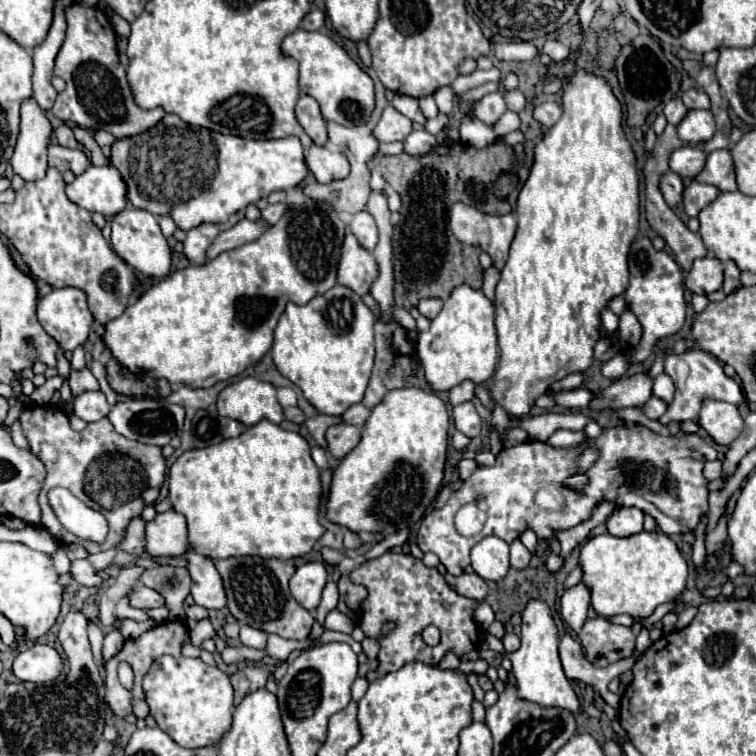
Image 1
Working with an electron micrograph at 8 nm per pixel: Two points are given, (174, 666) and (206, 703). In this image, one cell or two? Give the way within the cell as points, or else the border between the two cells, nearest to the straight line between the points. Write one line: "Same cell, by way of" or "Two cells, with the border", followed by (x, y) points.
Same cell, by way of (182, 680), (214, 698)

